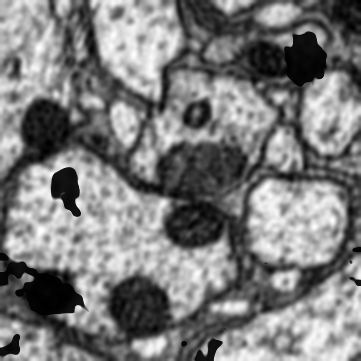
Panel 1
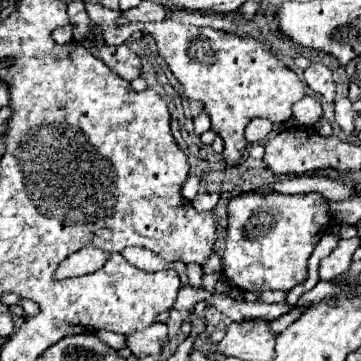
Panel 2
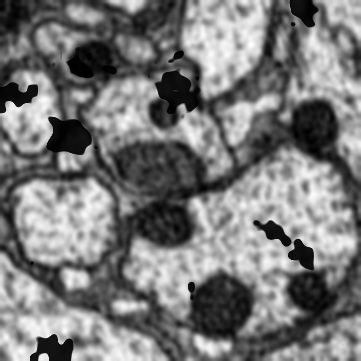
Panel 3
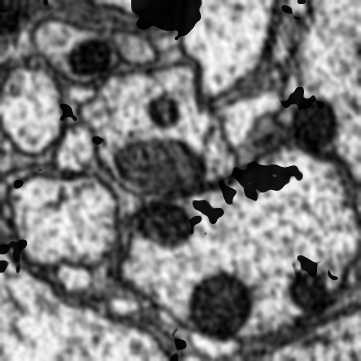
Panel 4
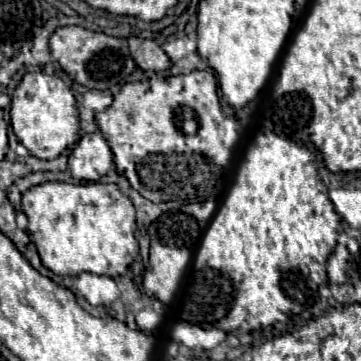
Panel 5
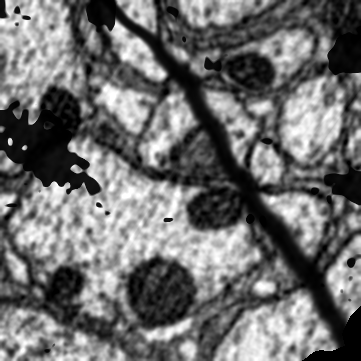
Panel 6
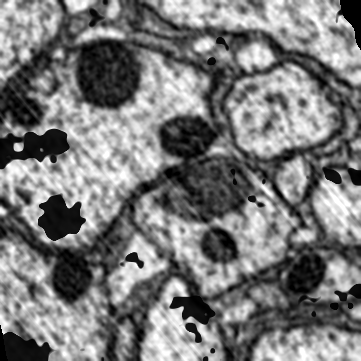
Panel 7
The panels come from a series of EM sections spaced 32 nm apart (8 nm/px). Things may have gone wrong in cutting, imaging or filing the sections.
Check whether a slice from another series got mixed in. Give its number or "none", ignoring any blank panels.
2

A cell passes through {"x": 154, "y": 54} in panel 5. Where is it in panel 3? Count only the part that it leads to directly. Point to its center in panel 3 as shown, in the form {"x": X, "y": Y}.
{"x": 137, "y": 49}

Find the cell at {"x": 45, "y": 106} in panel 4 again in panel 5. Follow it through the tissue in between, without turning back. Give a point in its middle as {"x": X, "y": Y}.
{"x": 44, "y": 117}

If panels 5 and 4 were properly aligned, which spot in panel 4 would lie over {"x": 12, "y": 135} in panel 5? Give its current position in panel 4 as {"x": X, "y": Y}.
{"x": 0, "y": 129}

